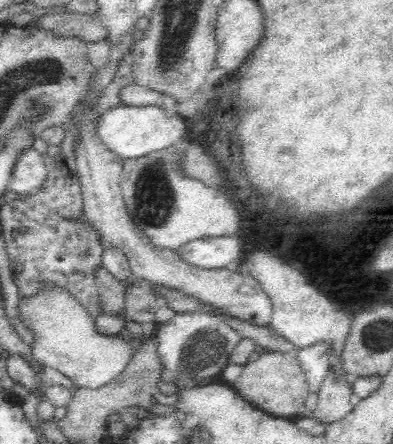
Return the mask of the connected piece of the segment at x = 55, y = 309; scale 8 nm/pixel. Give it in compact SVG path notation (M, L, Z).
M52 289L52 291L42 291L40 295L32 297L32 299L19 299L21 321L31 327L32 332L36 336L34 345L31 346L31 354L29 357L35 363L41 364L43 367L54 368L73 381L74 387L92 387L97 388L104 385L107 381L115 378L123 371L128 363L130 356L134 353L122 337L104 337L96 333L92 318L86 314L84 308L73 297L69 296L67 291L63 289Z

